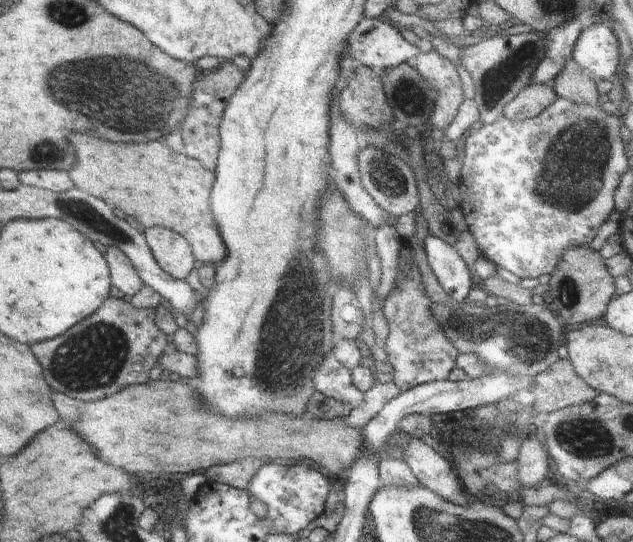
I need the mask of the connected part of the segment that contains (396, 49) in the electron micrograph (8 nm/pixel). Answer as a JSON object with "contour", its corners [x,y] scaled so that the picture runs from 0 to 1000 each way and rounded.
{"contour":[[[573,31],[550,66],[551,101],[597,135],[641,116],[664,92],[645,79],[630,54],[596,33]]]}

